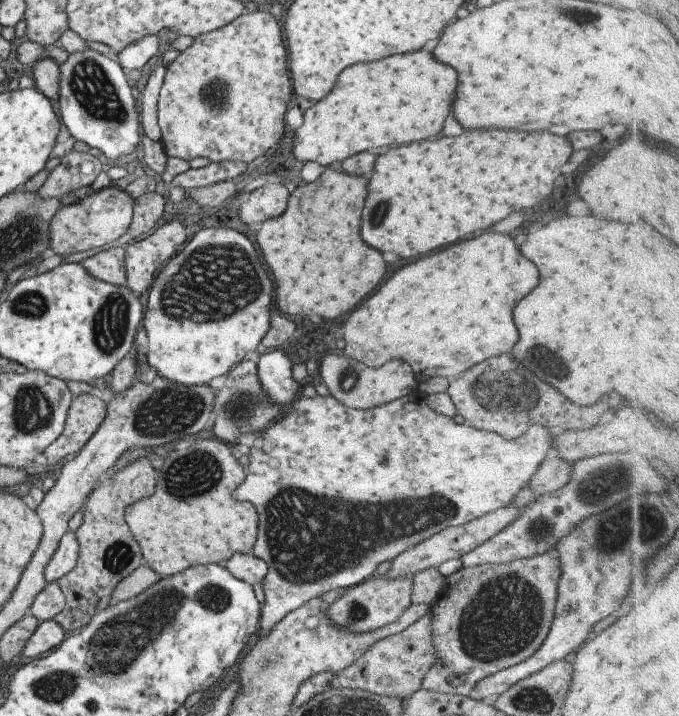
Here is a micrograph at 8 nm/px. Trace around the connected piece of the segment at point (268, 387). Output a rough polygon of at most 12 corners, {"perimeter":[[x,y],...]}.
{"perimeter":[[261,350],[256,377],[266,398],[283,410],[302,383],[291,378],[281,350]]}

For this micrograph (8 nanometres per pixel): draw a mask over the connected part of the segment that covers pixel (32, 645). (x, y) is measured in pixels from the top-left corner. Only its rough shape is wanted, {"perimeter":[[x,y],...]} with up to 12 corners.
{"perimeter":[[53,620],[41,621],[19,656],[35,658],[66,634]]}

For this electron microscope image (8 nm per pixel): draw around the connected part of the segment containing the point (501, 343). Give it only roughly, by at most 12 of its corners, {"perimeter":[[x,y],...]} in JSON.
{"perimeter":[[509,236],[401,266],[343,356],[451,380],[509,352],[537,284]]}

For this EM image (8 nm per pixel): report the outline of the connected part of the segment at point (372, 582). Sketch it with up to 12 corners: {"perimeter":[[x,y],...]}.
{"perimeter":[[371,576],[329,605],[351,634],[394,622],[411,604],[412,580]]}

